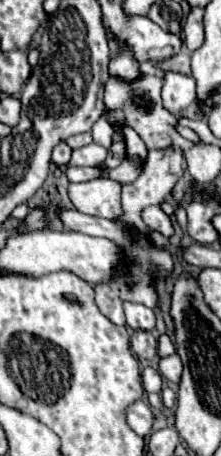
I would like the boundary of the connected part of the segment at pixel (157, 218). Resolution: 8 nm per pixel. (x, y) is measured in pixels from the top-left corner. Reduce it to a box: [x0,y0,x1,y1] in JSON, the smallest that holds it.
[141,206,173,238]

